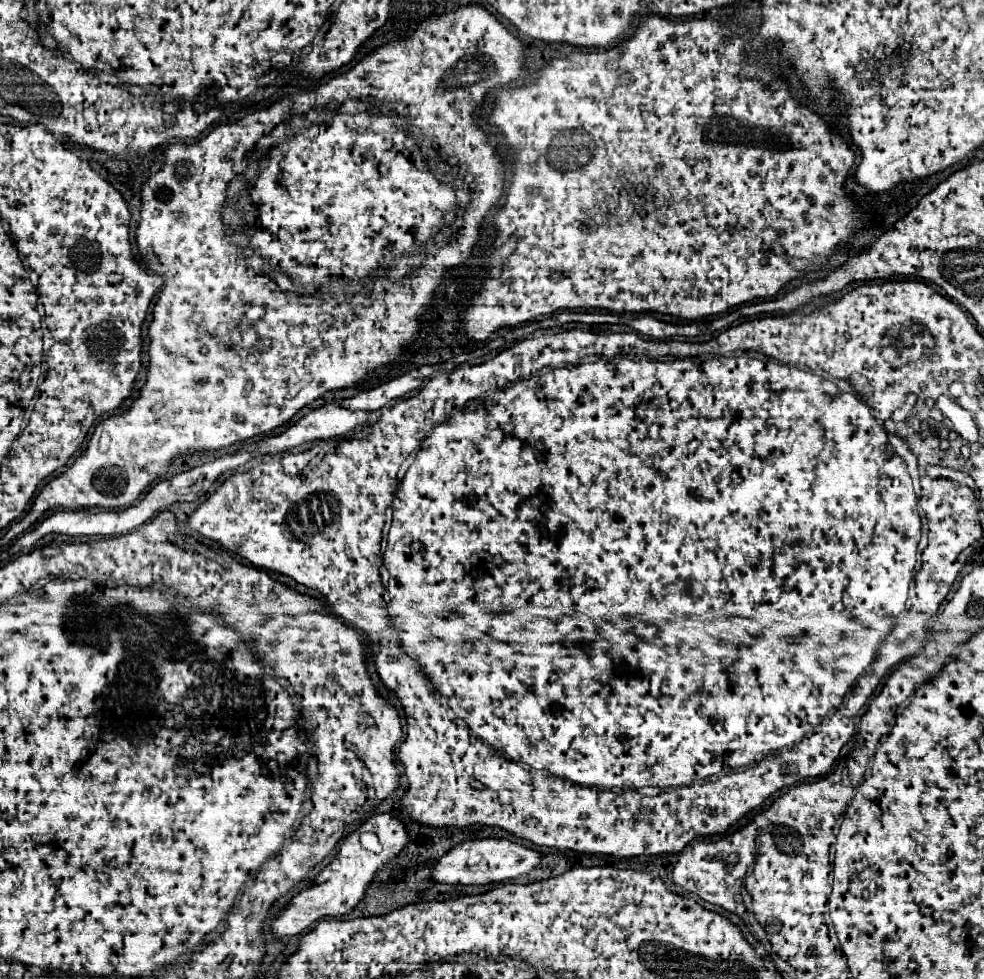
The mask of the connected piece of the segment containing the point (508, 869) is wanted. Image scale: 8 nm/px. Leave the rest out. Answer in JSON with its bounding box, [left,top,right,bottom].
[432,839,540,885]

